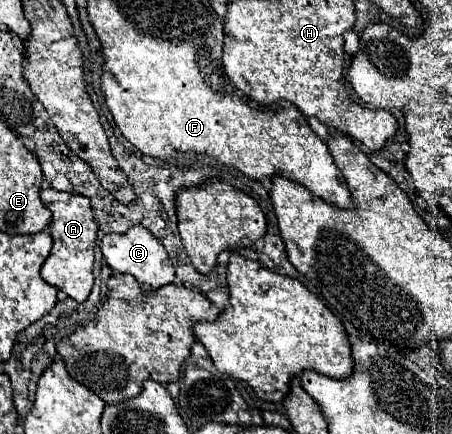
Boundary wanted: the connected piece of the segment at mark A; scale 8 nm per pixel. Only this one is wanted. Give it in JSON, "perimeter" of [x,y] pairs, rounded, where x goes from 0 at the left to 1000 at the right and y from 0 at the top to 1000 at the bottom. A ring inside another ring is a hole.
{"perimeter":[[[95,435],[91,463],[113,482],[117,505],[108,518],[108,537],[117,546],[117,574],[108,592],[100,597],[91,615],[91,638],[126,661],[131,671],[144,671],[157,689],[184,698],[201,666],[206,666],[206,578],[210,578],[210,551],[215,551],[215,514],[206,505],[206,482],[192,454],[170,445],[135,445],[122,435]]]}

